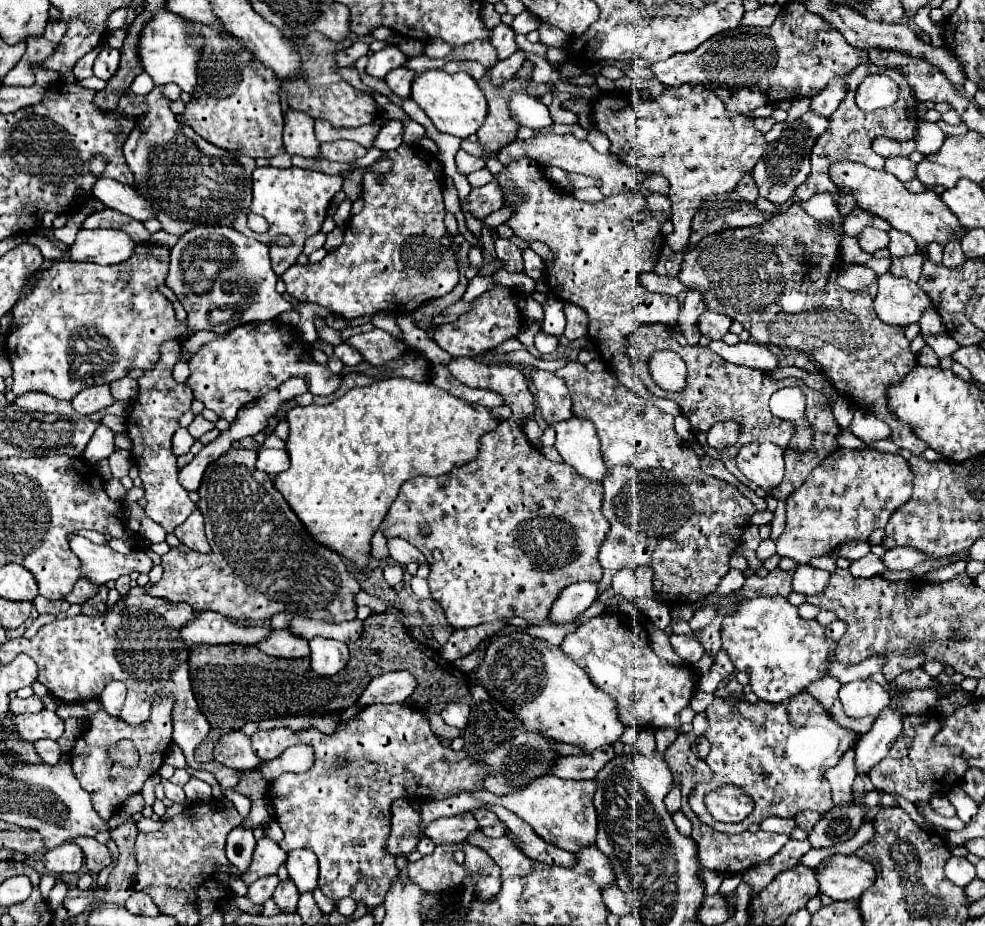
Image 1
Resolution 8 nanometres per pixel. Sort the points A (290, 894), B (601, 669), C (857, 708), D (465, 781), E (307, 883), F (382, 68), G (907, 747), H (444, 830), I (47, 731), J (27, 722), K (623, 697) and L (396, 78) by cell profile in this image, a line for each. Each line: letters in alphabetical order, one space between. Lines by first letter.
A
B K
C
D
E
F
G
H
I J
L

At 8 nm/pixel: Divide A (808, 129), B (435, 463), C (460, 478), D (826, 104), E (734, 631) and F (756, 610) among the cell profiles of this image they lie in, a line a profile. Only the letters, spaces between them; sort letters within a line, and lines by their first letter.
A
B
C
D
E F

